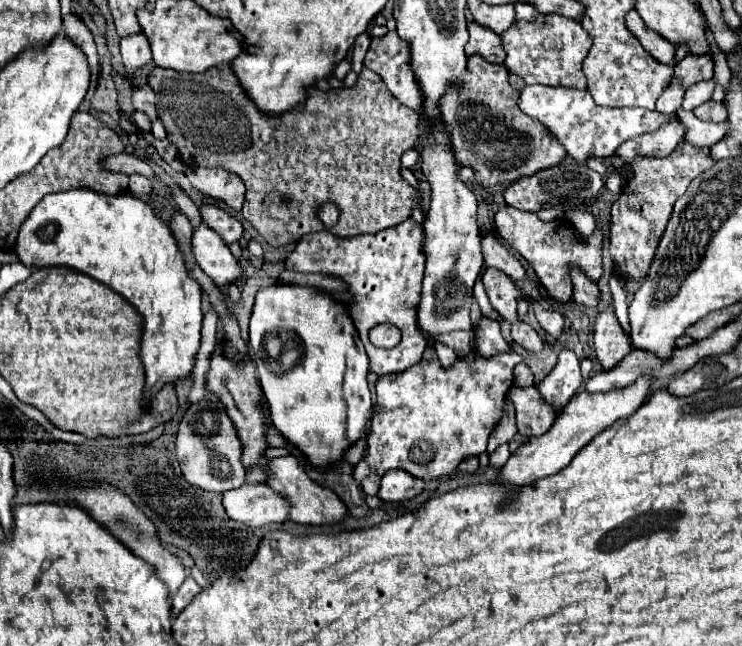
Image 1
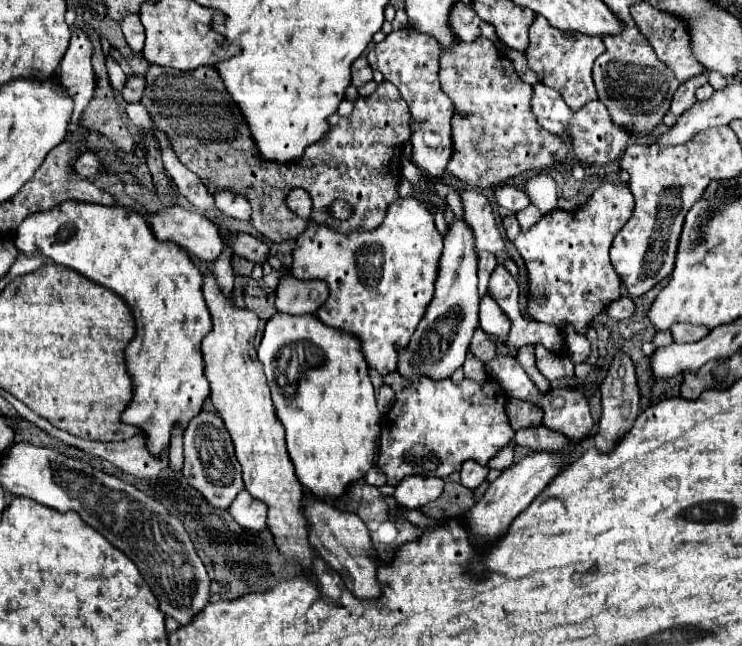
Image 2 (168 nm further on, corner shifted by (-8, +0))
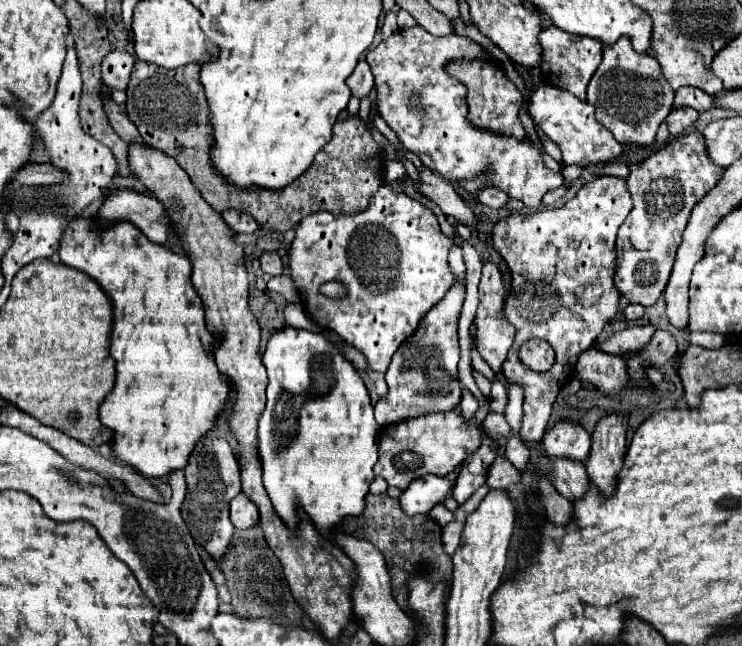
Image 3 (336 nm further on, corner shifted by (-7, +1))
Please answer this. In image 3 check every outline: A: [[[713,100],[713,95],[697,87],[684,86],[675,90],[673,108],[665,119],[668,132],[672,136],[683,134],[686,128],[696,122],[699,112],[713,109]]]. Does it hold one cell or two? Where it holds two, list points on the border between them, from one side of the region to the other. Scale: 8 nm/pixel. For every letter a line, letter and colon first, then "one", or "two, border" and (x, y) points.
A: two, border (673, 108), (686, 105), (699, 111)

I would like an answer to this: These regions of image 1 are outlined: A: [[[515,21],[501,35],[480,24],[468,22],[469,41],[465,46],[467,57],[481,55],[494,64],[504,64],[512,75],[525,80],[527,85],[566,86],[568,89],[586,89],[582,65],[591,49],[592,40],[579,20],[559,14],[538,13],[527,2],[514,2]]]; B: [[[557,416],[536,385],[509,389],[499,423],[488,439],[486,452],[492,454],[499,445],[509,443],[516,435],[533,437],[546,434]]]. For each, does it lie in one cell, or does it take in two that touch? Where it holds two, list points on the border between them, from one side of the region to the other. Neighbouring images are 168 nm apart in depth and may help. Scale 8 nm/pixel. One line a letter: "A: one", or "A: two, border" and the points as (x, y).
A: two, border (500, 35), (501, 45), (505, 52), (504, 63)
B: two, border (509, 396), (509, 400), (515, 410), (515, 423), (518, 434)

